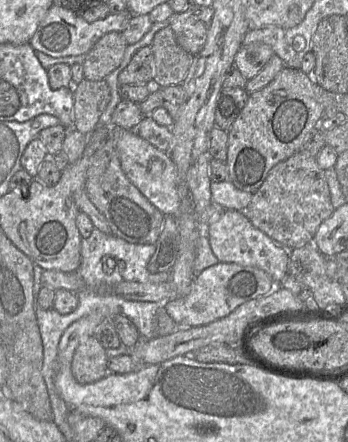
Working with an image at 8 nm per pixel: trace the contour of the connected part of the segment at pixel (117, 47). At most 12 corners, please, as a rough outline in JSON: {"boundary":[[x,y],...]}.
{"boundary":[[122,32],[102,36],[85,54],[84,78],[106,78],[128,45]]}

